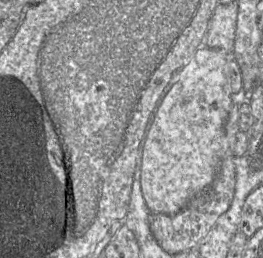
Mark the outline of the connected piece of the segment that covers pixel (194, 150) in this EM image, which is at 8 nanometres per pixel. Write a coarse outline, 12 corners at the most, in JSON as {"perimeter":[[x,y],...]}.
{"perimeter":[[200,47],[142,144],[152,213],[180,212],[216,178],[234,54]]}

